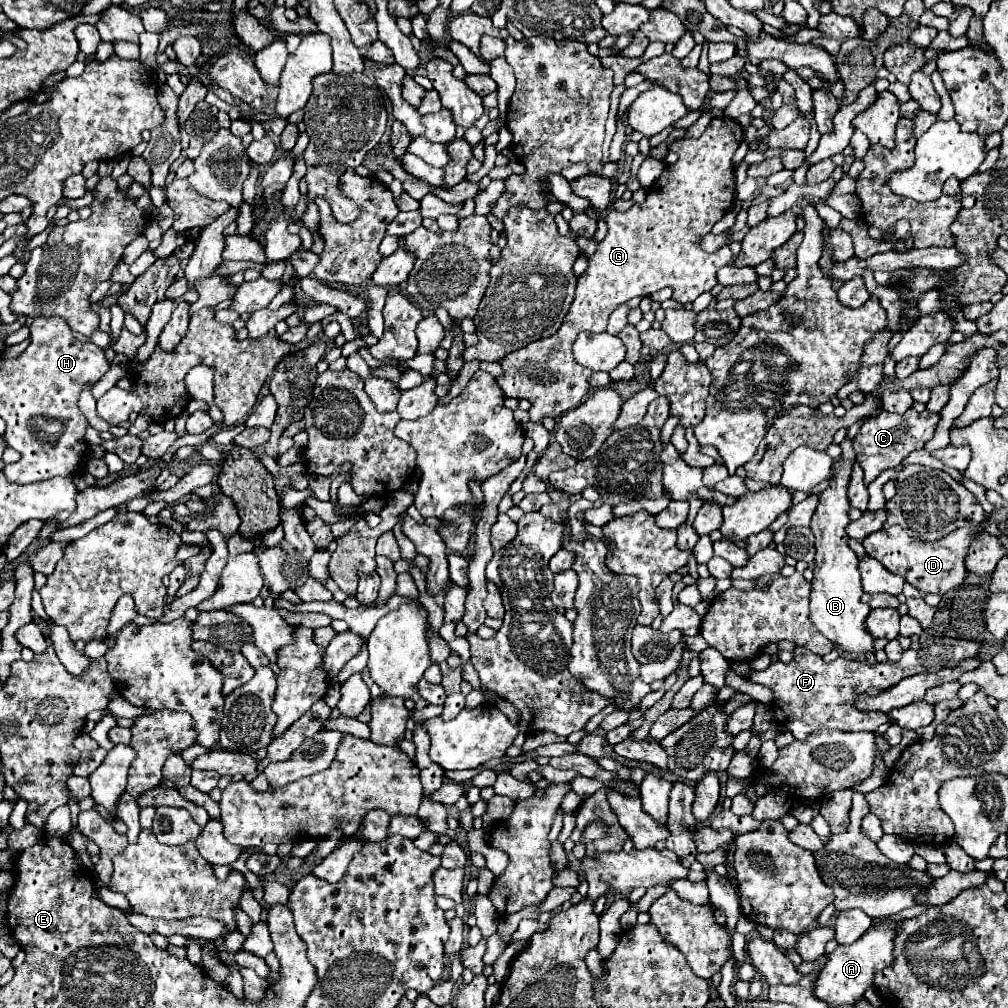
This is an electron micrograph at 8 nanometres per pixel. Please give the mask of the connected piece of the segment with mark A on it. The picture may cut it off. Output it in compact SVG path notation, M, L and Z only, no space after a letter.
M886 920L878 926L872 926L866 930L866 934L856 940L854 944L848 946L838 946L830 956L826 966L820 970L818 980L816 980L816 990L814 996L828 1002L830 1006L840 1006L840 1004L854 1004L858 1002L864 992L872 986L872 980L876 972L892 964L894 958L894 938L900 922L898 920Z

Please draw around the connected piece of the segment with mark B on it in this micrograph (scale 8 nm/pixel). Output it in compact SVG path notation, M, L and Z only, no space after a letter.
M838 460L834 464L834 482L830 488L826 488L820 494L820 504L812 516L812 534L816 536L816 568L814 568L814 580L812 580L812 594L810 594L810 620L812 624L840 650L852 652L852 654L868 654L874 652L874 636L866 628L866 618L870 614L870 606L864 604L860 598L864 594L862 580L856 568L856 554L848 546L848 534L846 526L850 522L848 510L850 500L846 496L848 488L848 476L852 462Z

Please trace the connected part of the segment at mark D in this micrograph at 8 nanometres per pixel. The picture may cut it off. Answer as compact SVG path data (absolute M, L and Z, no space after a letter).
M984 522L978 526L978 530L964 526L964 528L958 528L956 532L940 538L938 542L922 542L918 538L912 538L904 528L890 526L890 528L882 528L870 536L866 536L864 548L868 550L868 554L872 558L882 562L884 568L888 568L892 574L906 578L920 592L946 594L948 590L954 590L962 584L962 580L966 576L964 560L966 560L968 548L970 548L972 540L976 540L976 536L982 532L986 532Z

